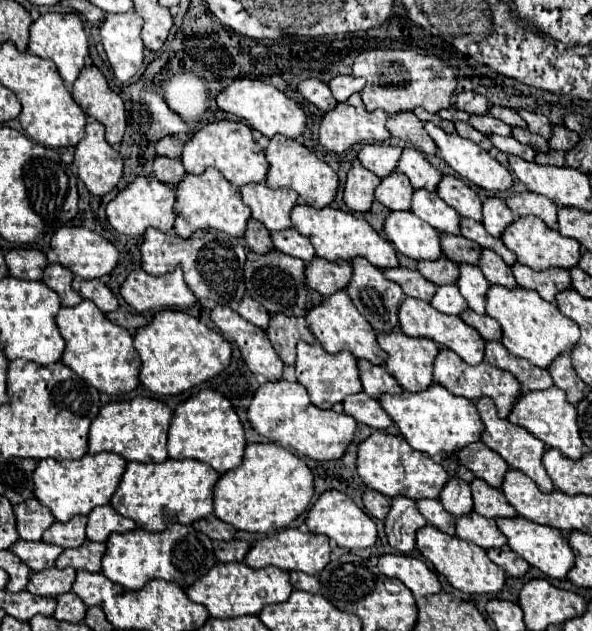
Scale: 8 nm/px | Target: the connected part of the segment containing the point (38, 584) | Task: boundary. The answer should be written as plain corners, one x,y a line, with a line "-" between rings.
49,568
41,572
33,572
27,584
27,592
35,596
59,596
71,590
75,582
75,570
73,568

